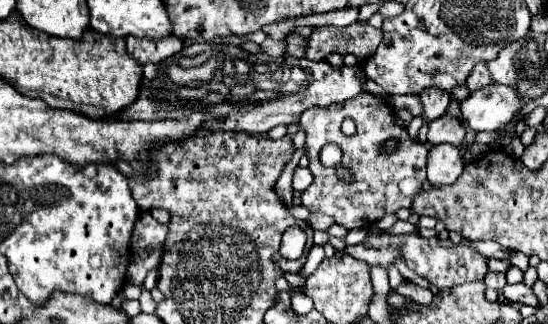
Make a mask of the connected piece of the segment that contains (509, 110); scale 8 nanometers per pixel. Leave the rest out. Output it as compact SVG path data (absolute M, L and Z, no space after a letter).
M490 83L486 89L470 93L466 101L460 103L460 111L470 129L474 131L496 131L510 123L514 115L530 99L522 97L510 85Z

